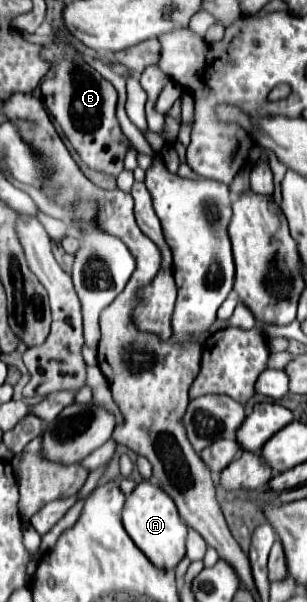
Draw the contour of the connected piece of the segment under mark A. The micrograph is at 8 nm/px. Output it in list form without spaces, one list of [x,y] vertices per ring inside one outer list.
[[[151,482],[137,484],[137,488],[127,498],[123,508],[123,526],[129,538],[139,546],[139,550],[151,560],[155,568],[173,570],[185,556],[187,524],[181,520],[175,502],[159,486]]]

